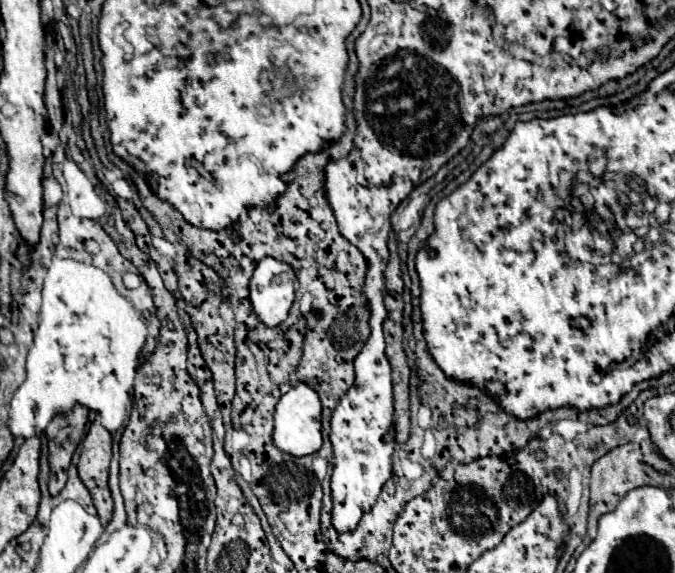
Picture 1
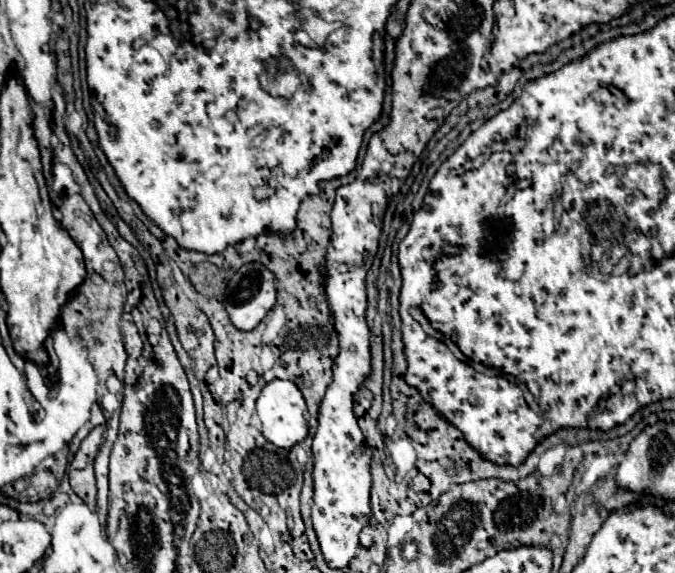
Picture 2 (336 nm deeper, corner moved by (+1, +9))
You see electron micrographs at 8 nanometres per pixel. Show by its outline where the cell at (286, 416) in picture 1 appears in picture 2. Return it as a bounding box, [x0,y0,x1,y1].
[257,379,307,449]

